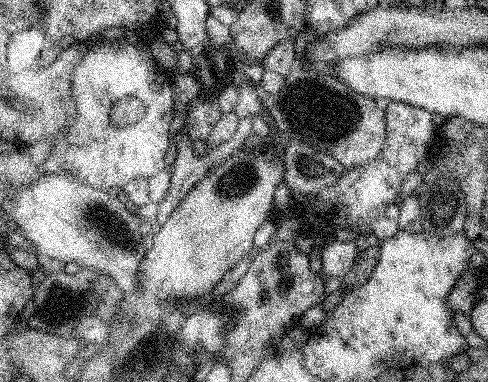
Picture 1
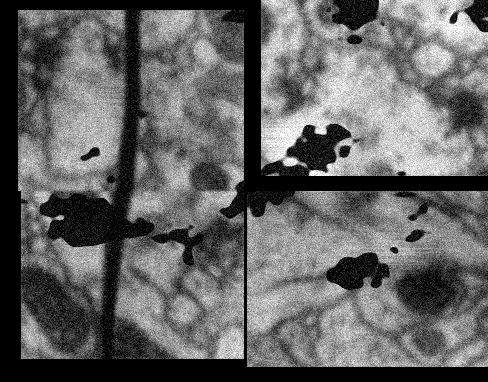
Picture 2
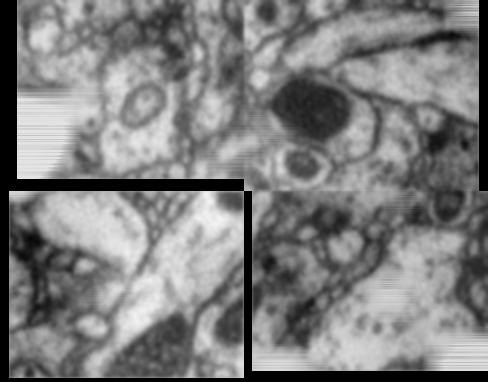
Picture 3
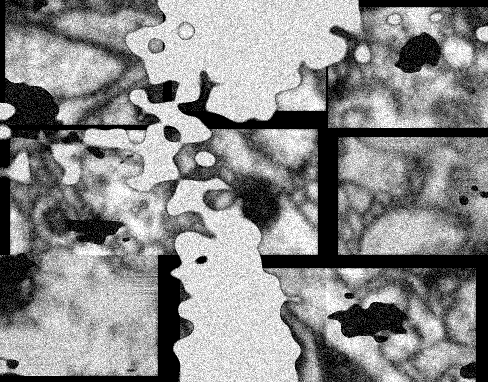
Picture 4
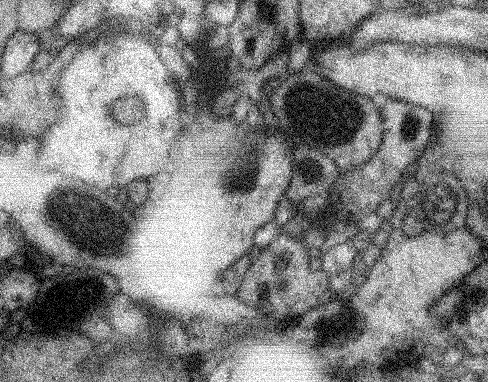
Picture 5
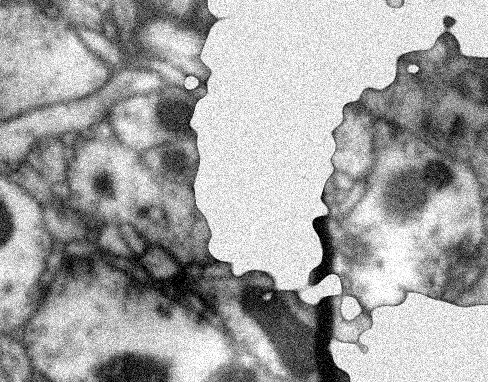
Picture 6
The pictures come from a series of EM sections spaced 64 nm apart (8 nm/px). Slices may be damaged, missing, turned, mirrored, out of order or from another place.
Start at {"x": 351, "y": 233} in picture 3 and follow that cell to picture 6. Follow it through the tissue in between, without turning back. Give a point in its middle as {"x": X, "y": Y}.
{"x": 158, "y": 264}

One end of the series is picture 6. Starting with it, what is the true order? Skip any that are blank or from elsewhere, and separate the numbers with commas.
6, 2, 4, 3, 1, 5

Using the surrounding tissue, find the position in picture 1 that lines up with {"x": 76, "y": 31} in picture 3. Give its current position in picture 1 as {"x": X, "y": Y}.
{"x": 60, "y": 43}

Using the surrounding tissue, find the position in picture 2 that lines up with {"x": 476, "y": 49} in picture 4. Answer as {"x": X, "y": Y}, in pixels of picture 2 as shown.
{"x": 226, "y": 50}

